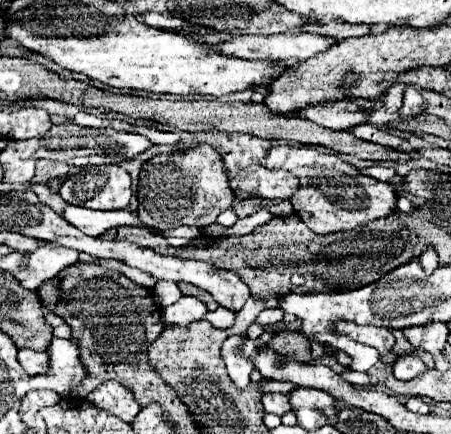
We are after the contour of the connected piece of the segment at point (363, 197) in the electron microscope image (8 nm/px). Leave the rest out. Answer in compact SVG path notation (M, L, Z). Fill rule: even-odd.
M275 146L265 156L263 164L265 164L265 168L277 168L277 166L285 168L285 170L293 172L301 180L301 186L299 186L297 194L291 196L291 204L295 208L295 214L315 234L331 234L331 232L339 232L339 230L353 230L353 228L369 224L373 220L387 218L397 208L397 190L391 184L379 182L379 180L375 180L371 176L363 176L355 166L343 162L339 156L327 154L327 152L319 152L313 146Z

